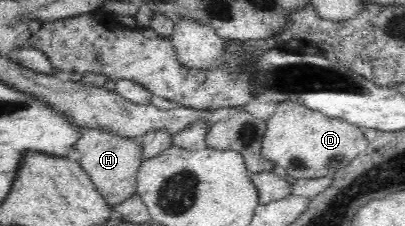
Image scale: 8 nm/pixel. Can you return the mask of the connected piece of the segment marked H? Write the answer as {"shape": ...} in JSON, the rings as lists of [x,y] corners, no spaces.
{"shape":[[[103,127],[88,129],[77,142],[78,163],[89,173],[97,190],[110,205],[125,202],[137,192],[136,170],[143,160],[141,137],[125,137]]]}

